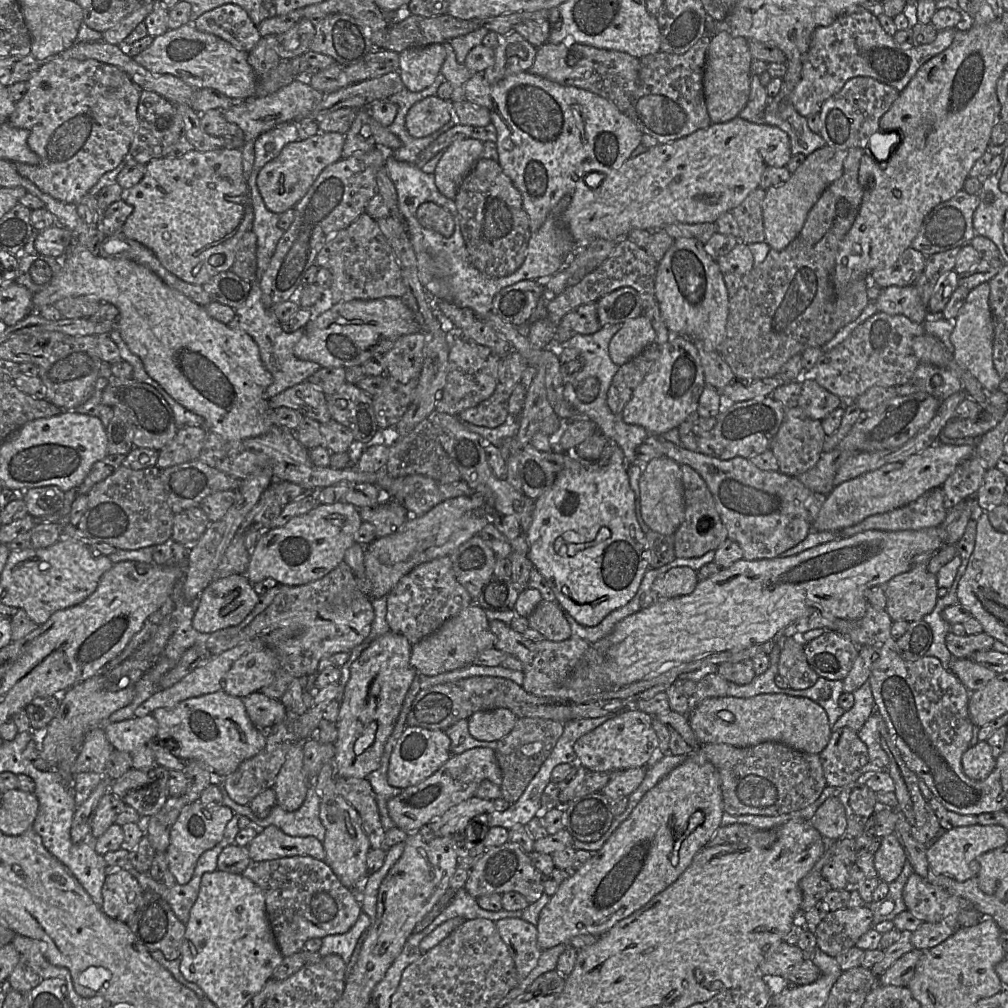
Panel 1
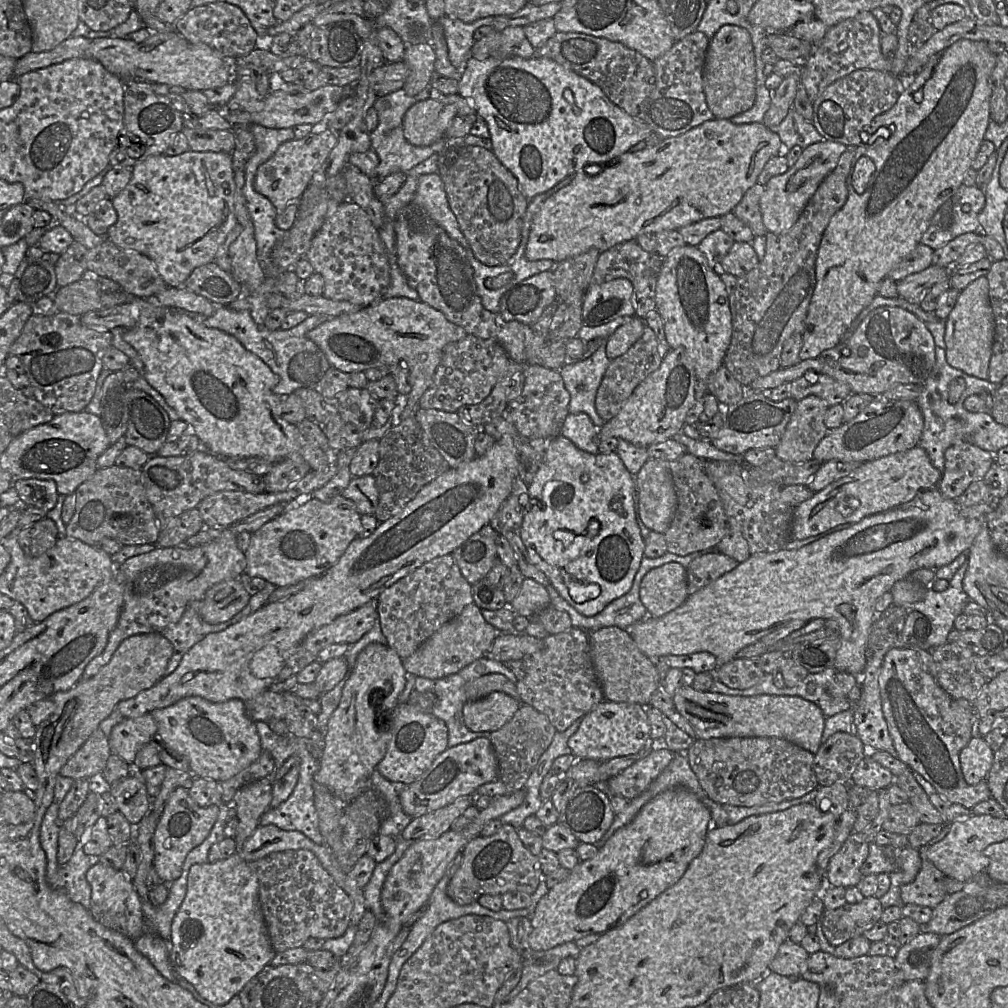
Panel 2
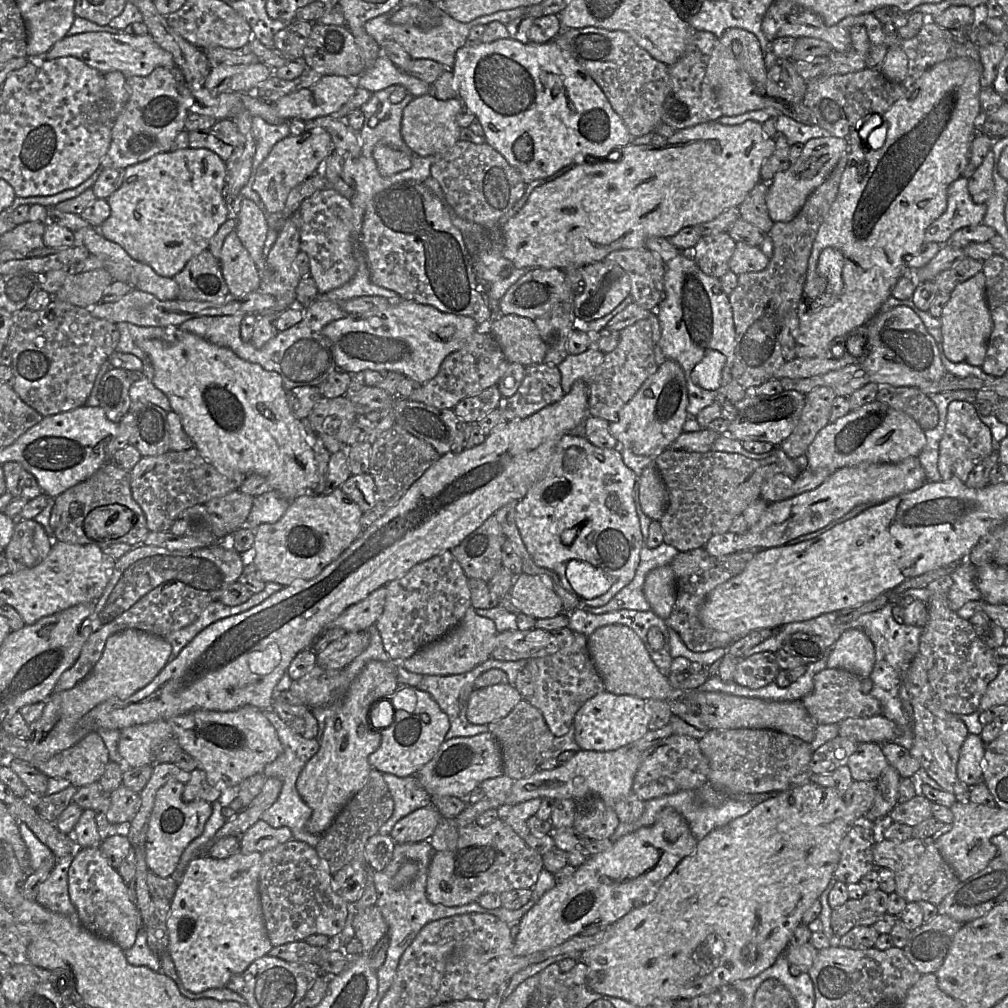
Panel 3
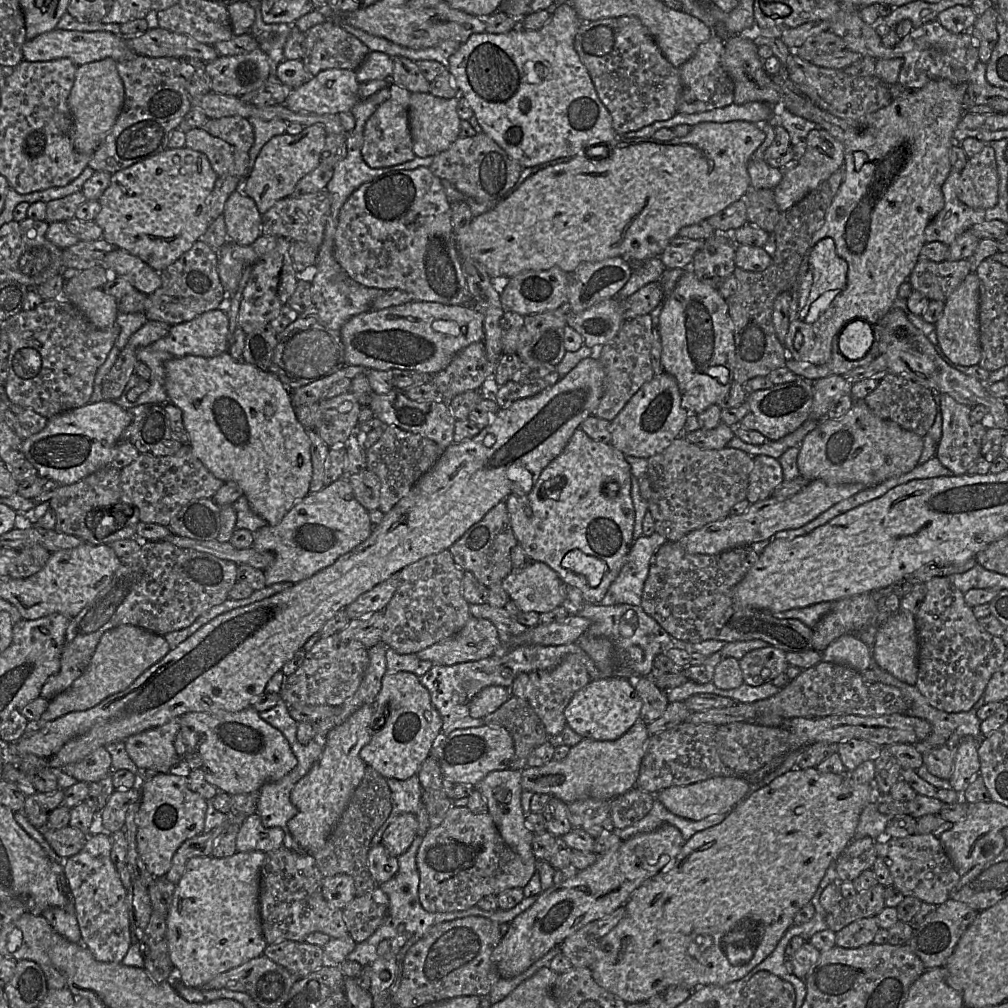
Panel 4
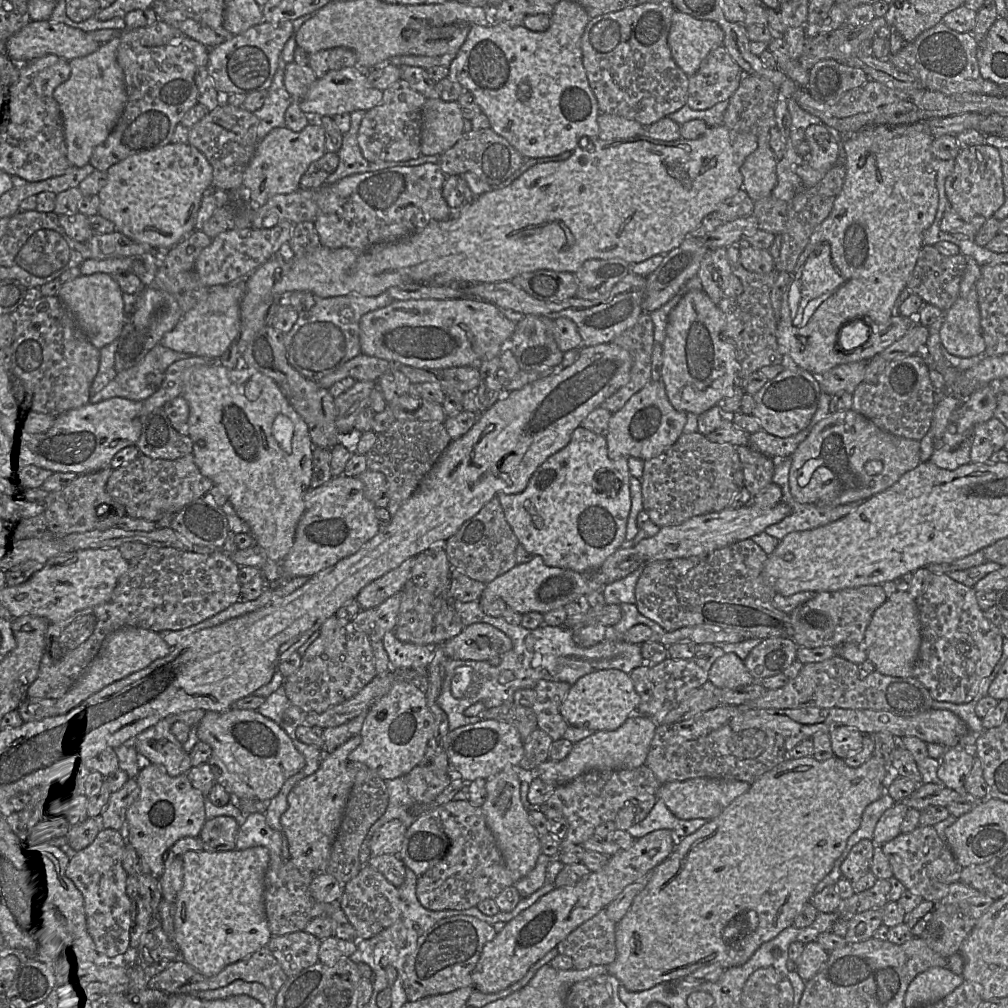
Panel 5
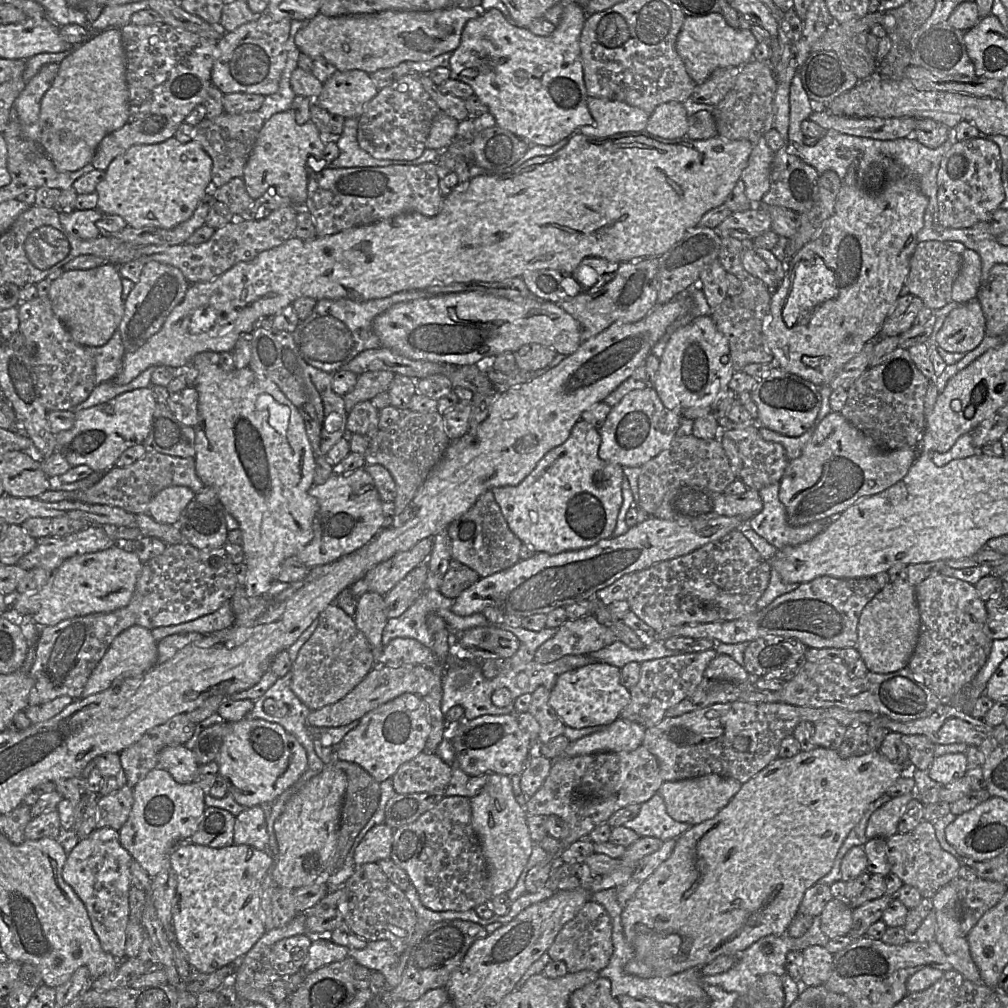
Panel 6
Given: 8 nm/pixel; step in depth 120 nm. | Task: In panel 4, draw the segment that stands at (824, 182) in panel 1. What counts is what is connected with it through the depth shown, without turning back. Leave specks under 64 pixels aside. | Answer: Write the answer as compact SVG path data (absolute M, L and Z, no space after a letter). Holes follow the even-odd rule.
M817 127L805 138L806 151L801 159L783 170L780 183L773 189L779 212L784 212L802 200L809 192L840 169L844 161L843 145L826 130Z

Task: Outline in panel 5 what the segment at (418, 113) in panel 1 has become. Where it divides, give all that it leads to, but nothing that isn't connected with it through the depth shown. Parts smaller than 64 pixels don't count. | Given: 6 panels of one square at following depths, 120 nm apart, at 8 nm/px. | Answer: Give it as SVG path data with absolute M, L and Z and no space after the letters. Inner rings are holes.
M427 99L422 108L421 155L440 156L464 133L464 117L458 101Z

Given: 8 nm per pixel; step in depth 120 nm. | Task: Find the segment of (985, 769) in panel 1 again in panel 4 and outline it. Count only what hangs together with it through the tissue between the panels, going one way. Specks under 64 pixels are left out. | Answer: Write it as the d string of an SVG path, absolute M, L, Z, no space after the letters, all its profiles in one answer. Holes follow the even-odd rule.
M972 736L961 738L954 758L954 769L948 780L951 788L957 793L963 793L973 779L980 774L978 755L979 740Z

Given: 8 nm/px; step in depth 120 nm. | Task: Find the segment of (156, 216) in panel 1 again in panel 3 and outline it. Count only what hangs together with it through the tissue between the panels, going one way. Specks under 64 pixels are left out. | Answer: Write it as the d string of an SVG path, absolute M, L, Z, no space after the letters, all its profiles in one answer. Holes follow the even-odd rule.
M185 148L176 151L162 152L154 155L148 160L128 166L124 170L124 178L121 186L106 199L110 206L111 213L101 224L99 231L106 239L115 242L124 248L134 260L149 265L160 276L174 278L193 256L208 249L209 242L219 227L230 216L233 216L231 206L224 196L225 176L226 162L213 151L203 148Z

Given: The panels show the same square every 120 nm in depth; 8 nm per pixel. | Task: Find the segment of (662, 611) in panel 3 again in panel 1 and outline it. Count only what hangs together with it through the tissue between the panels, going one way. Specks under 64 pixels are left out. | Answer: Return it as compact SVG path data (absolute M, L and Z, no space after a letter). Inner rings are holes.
M688 566L669 569L655 579L652 589L658 599L669 599L691 594L699 580L697 572Z

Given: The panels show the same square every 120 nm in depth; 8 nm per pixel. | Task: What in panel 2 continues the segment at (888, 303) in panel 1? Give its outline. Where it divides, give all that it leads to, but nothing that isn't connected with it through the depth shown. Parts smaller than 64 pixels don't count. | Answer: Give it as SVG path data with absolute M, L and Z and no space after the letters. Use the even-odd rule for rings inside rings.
M932 264L921 272L911 274L897 282L899 297L909 303L920 305L926 293L937 282L951 275L951 270Z

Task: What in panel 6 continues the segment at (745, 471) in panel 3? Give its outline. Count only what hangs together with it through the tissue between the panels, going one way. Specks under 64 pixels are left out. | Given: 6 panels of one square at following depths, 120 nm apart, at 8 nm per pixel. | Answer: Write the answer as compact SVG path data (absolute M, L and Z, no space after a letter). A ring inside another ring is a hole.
M694 435L676 436L667 449L641 466L637 506L647 515L653 516L664 496L670 491L676 491L684 486L699 486L714 492L725 492L727 486L737 477L719 436L710 440L697 438Z

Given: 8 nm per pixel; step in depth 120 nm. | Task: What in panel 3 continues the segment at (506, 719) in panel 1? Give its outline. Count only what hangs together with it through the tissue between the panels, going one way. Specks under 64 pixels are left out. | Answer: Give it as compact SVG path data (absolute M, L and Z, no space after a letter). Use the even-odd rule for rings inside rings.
M496 684L473 690L466 717L476 725L488 725L506 717L522 700L521 693L510 684Z

